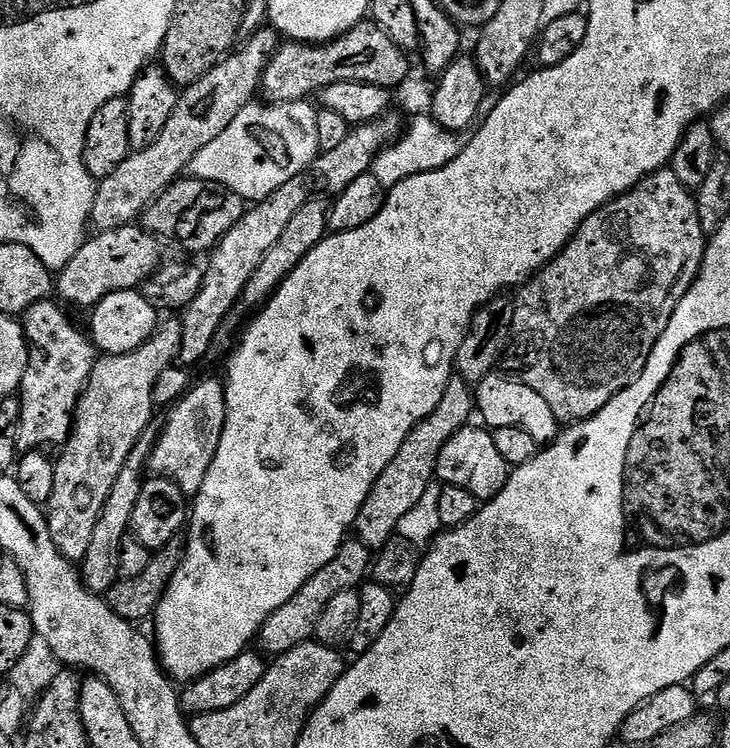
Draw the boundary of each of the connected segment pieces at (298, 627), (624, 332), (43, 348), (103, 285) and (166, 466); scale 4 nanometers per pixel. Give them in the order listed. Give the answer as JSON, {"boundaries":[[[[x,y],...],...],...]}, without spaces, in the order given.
{"boundaries":[[[[345,539],[338,555],[326,562],[326,566],[322,566],[322,570],[318,570],[318,574],[314,574],[314,578],[310,578],[310,582],[306,582],[290,602],[286,602],[286,606],[278,606],[278,610],[266,618],[258,633],[259,647],[265,653],[272,652],[273,657],[278,657],[283,652],[294,650],[294,646],[309,643],[315,637],[318,618],[322,610],[326,610],[326,602],[342,590],[359,589],[369,575],[373,559],[373,553],[362,541]]],[[[665,166],[652,176],[648,176],[642,182],[638,182],[628,192],[621,194],[617,200],[604,204],[570,238],[570,242],[554,257],[546,267],[540,269],[527,284],[519,289],[514,303],[514,322],[512,323],[512,335],[508,342],[508,351],[504,353],[502,368],[505,373],[511,374],[515,379],[521,380],[530,390],[542,394],[542,398],[554,410],[557,421],[575,422],[588,420],[606,406],[622,390],[626,390],[642,374],[658,338],[666,330],[674,310],[681,298],[688,293],[690,286],[696,281],[696,275],[704,261],[704,250],[706,247],[706,234],[702,230],[702,222],[698,222],[698,206],[696,197],[682,182],[678,182],[678,174],[672,172],[671,167]]],[[[47,298],[30,306],[22,315],[24,337],[28,343],[28,369],[22,378],[18,393],[20,423],[16,426],[16,446],[20,450],[44,450],[49,447],[47,444],[63,446],[68,441],[68,435],[72,433],[72,421],[76,415],[80,395],[84,393],[92,367],[96,365],[98,359],[91,339],[85,333],[83,336],[68,321],[68,316],[63,310],[65,311],[55,299]]],[[[125,226],[105,232],[97,231],[95,235],[85,239],[78,254],[74,254],[74,258],[70,258],[70,262],[66,262],[66,266],[55,277],[55,291],[58,294],[60,291],[59,299],[65,305],[77,304],[80,308],[91,310],[98,301],[110,294],[139,289],[161,267],[161,241],[143,227]]],[[[219,379],[193,383],[180,399],[171,405],[168,421],[163,421],[160,437],[152,451],[150,468],[157,476],[165,476],[179,486],[184,495],[192,498],[200,491],[202,482],[214,462],[218,442],[226,422],[224,385]]]]}

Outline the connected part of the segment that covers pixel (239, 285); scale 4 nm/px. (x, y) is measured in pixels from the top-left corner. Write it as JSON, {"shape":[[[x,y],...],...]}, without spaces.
{"shape":[[[295,176],[290,182],[285,182],[283,186],[278,186],[274,194],[265,200],[257,200],[230,226],[220,243],[212,249],[208,268],[203,269],[204,281],[188,307],[183,309],[179,317],[182,326],[182,342],[180,343],[179,363],[184,366],[188,364],[200,364],[208,356],[208,351],[213,351],[216,335],[220,328],[229,319],[228,315],[240,302],[240,296],[246,290],[246,282],[250,282],[250,274],[262,266],[262,258],[270,254],[270,249],[274,242],[286,230],[286,226],[294,219],[294,214],[310,198],[308,192],[307,179],[304,176]]]}

